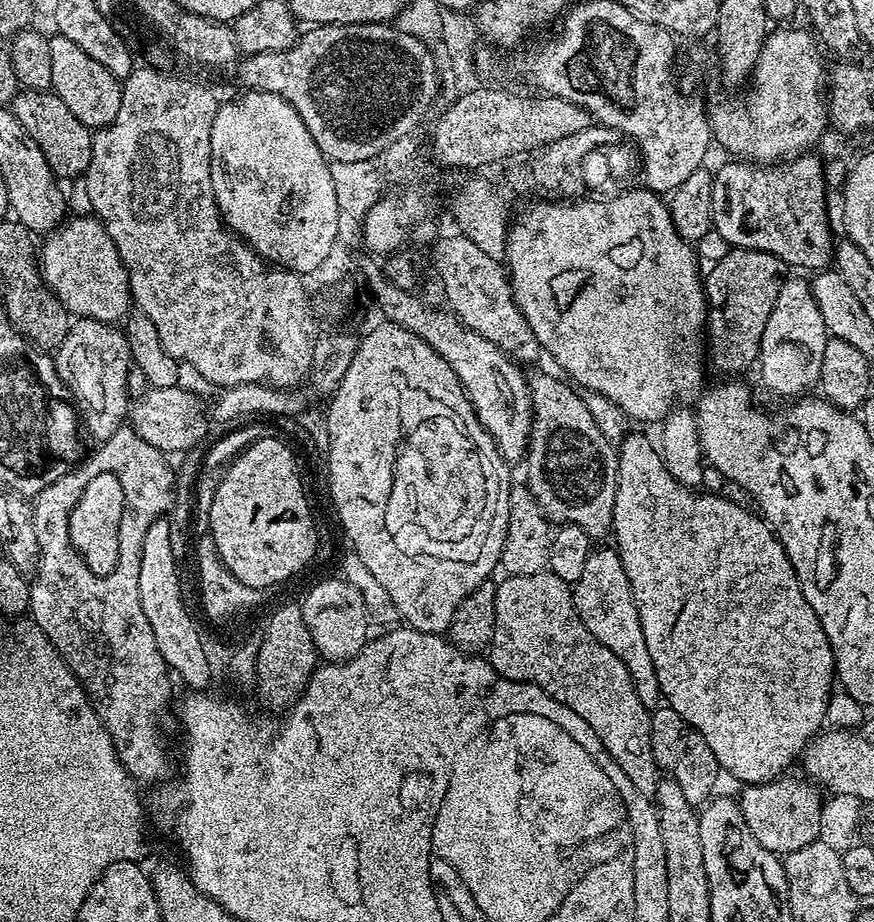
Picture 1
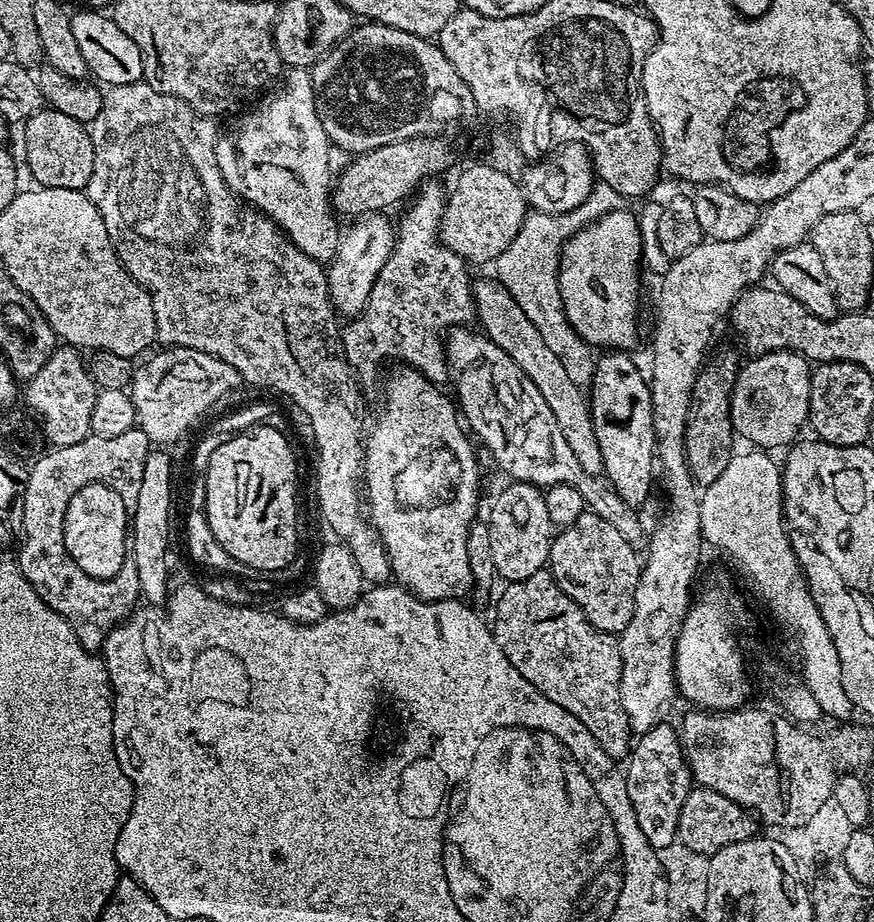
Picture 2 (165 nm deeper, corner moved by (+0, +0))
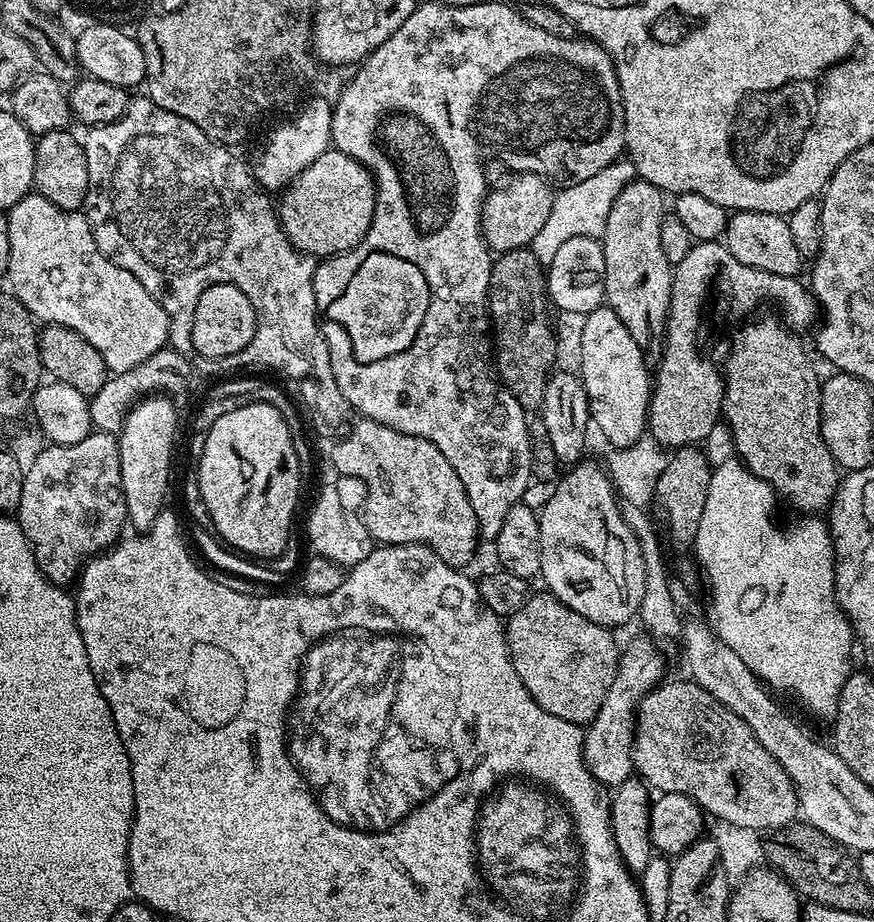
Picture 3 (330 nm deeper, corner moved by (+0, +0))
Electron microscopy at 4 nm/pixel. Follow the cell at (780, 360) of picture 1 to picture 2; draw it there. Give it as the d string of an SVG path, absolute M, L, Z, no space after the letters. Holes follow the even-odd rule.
M785 350L783 352L767 352L761 356L753 356L747 361L749 364L739 369L736 374L736 385L732 391L732 430L737 437L753 440L755 447L760 450L773 450L779 444L788 446L801 435L799 434L808 424L808 403L810 402L810 386L812 374L809 361L797 352ZM780 391L788 395L788 400L780 397ZM797 435L797 436L796 436ZM796 436L796 437L795 437Z

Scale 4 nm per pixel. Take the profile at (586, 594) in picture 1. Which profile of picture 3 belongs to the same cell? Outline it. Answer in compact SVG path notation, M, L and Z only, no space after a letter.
M585 458L578 464L571 465L568 472L556 484L556 489L548 496L544 509L539 509L540 541L542 542L542 566L539 579L549 593L557 596L570 610L582 614L582 618L590 618L603 628L619 630L623 624L637 619L644 585L648 583L648 573L644 571L642 550L638 546L635 534L622 518L620 505L616 499L616 491L612 489L612 479L607 471L600 468L591 458Z

